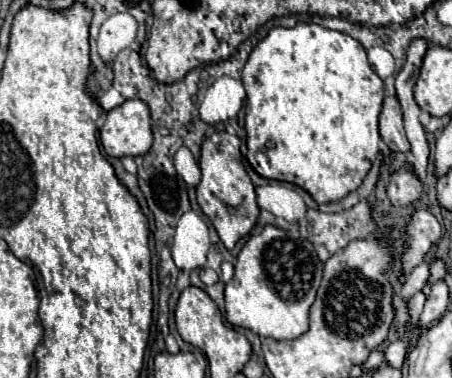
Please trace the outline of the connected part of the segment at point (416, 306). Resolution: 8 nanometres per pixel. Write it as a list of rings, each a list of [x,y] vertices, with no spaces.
[[[422,292],[415,294],[410,299],[407,305],[409,310],[409,315],[410,315],[410,320],[407,324],[407,327],[413,324],[416,324],[418,322],[420,314],[423,310],[425,301],[426,301],[426,296]]]

